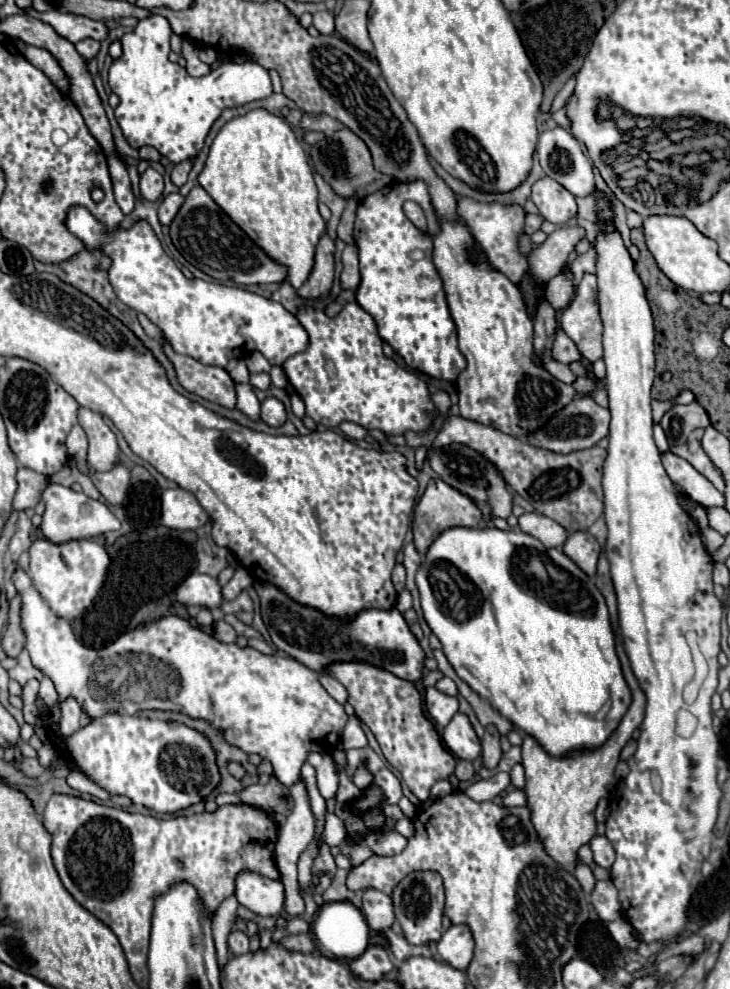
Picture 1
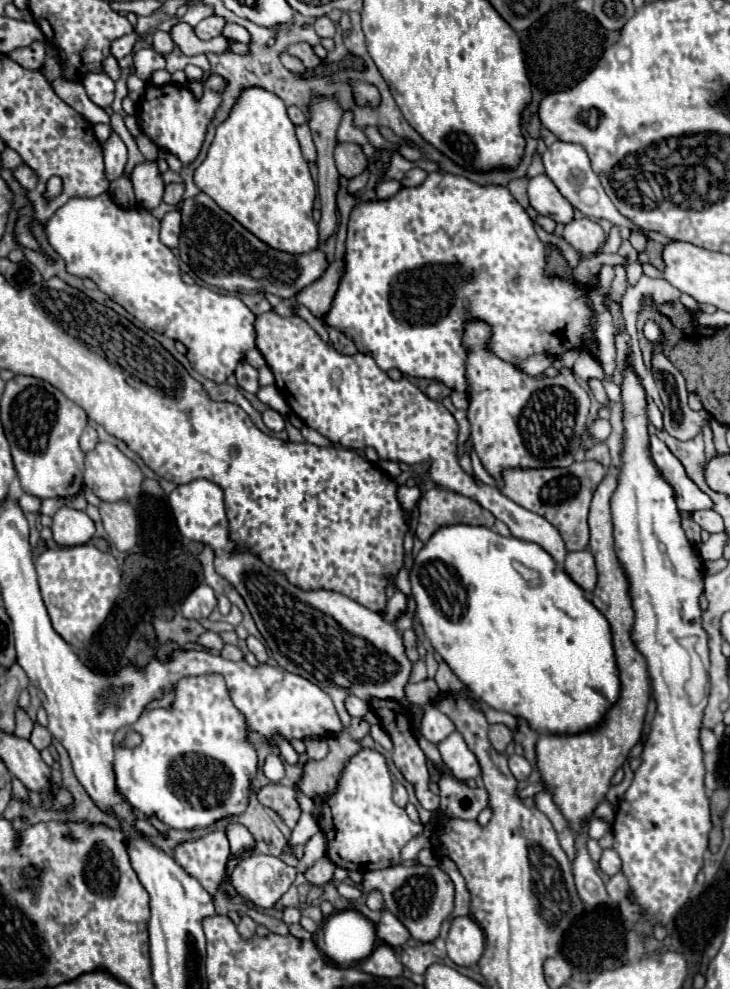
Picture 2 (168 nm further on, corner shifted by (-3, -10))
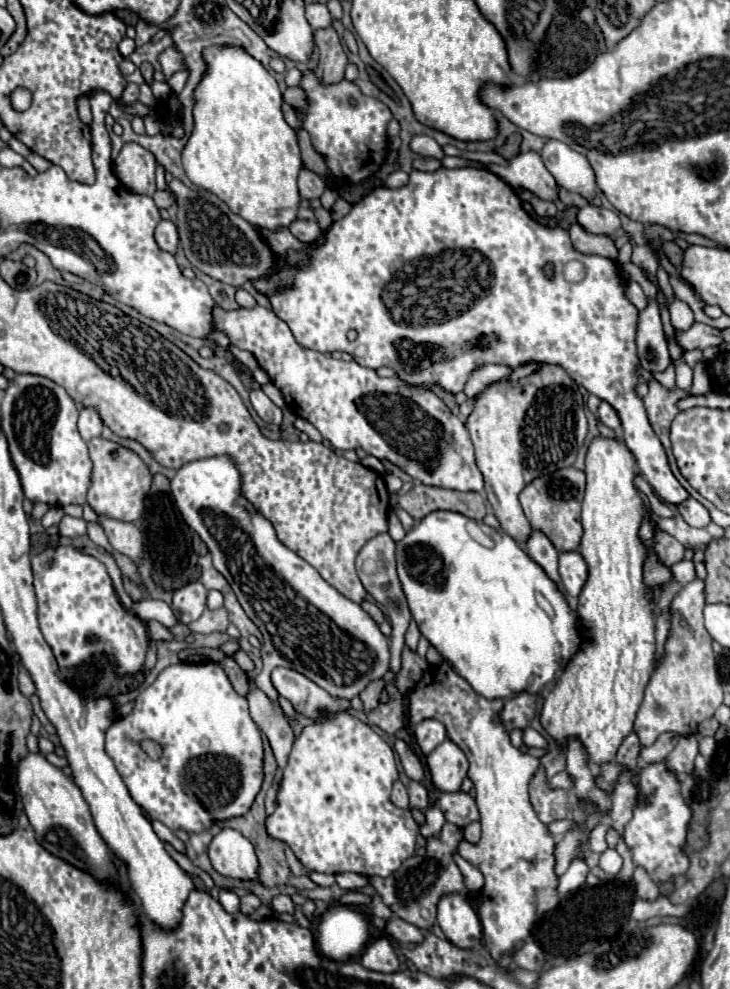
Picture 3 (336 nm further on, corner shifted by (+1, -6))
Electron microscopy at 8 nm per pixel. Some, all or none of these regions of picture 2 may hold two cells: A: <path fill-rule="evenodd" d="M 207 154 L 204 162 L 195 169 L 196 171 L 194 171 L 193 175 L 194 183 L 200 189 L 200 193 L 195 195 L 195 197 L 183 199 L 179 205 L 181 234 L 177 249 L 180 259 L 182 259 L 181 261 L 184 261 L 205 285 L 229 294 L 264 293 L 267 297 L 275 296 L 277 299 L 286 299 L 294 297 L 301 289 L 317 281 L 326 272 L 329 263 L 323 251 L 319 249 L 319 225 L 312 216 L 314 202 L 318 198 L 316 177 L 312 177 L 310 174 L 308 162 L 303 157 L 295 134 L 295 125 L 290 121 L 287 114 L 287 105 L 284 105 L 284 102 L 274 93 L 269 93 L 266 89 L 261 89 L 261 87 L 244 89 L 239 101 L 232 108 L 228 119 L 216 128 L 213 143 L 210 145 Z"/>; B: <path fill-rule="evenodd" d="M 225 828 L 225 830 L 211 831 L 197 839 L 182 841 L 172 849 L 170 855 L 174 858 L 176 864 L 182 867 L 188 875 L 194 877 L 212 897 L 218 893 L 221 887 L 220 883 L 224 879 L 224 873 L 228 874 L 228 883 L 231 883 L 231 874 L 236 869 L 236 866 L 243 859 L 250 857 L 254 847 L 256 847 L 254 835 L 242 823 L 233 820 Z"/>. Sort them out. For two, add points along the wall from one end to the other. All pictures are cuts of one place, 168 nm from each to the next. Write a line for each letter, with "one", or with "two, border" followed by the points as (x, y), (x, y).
A: two, border (200, 192), (205, 192), (225, 212), (277, 250), (301, 254), (318, 249)
B: two, border (225, 830), (230, 851), (226, 871)

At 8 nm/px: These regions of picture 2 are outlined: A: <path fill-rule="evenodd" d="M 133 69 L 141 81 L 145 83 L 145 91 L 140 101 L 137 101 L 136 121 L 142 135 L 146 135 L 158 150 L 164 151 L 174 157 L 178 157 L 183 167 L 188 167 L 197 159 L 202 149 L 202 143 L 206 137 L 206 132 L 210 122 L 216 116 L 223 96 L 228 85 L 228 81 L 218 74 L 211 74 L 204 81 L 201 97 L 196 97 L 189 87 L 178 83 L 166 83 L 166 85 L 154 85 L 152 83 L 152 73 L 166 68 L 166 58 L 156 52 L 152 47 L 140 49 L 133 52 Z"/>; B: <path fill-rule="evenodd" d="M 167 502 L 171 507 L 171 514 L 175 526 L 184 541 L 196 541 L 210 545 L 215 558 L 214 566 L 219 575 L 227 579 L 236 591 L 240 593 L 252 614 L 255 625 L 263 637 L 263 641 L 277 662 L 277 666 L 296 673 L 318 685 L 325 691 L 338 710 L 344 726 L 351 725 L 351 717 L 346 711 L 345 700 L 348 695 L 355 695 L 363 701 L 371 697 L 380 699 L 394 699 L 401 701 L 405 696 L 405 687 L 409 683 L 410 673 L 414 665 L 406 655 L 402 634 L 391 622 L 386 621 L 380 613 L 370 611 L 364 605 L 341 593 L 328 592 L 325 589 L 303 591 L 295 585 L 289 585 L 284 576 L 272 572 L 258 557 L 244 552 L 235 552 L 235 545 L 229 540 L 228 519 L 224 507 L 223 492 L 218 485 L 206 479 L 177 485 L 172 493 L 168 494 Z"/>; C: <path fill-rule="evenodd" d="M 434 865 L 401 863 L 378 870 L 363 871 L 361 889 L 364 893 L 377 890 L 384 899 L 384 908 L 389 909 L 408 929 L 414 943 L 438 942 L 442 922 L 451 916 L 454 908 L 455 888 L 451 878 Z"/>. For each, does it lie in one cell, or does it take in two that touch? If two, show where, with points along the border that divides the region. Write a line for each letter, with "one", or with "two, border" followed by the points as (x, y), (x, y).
A: one
B: one
C: one

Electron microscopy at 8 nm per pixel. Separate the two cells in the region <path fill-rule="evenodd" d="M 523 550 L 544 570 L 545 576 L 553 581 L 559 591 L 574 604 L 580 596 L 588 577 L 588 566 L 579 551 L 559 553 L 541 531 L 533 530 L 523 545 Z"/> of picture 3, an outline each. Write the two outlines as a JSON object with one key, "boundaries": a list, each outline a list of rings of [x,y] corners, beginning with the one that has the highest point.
{"boundaries":[[[[533,530],[530,538],[523,545],[523,550],[528,553],[532,560],[544,570],[545,576],[553,581],[559,591],[563,592],[561,577],[558,571],[559,552],[556,551],[548,537],[541,531]]],[[[578,550],[559,553],[558,571],[565,597],[570,603],[576,603],[588,577],[586,561]]]]}

